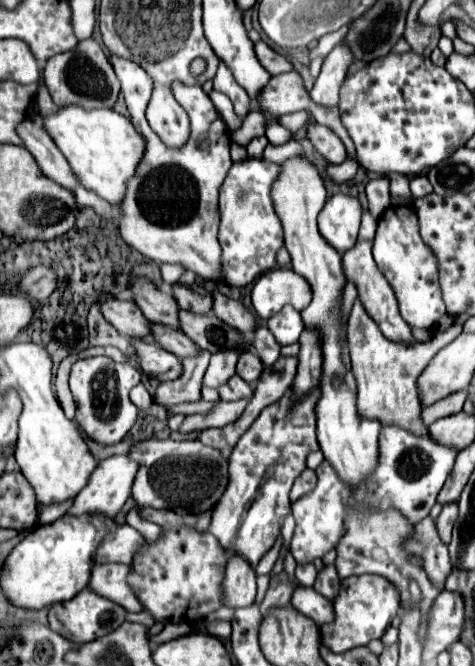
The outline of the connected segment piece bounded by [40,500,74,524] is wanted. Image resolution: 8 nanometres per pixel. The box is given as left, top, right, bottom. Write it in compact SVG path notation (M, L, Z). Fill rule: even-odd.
M66 500L66 502L54 502L50 506L44 506L42 514L40 514L40 524L48 524L48 522L54 522L58 518L62 518L68 510L70 510L70 504L74 504L74 500Z

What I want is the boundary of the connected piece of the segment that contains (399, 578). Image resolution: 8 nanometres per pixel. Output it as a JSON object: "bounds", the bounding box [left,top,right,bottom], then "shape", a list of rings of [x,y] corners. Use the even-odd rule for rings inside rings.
{"bounds":[336,510,438,640],"shape":[[[396,510],[392,512],[348,512],[348,532],[346,536],[340,540],[338,548],[336,548],[336,570],[338,576],[342,580],[350,578],[350,576],[358,576],[358,574],[378,574],[388,578],[390,582],[394,582],[396,586],[400,586],[402,592],[402,606],[406,606],[410,594],[408,594],[408,582],[410,578],[416,578],[416,582],[420,584],[422,590],[422,626],[420,626],[420,640],[424,640],[424,632],[426,632],[426,616],[428,616],[428,608],[432,604],[432,600],[438,596],[438,590],[430,584],[424,568],[412,566],[408,562],[410,554],[404,552],[402,540],[406,536],[412,534],[412,526],[406,522],[406,518],[402,514],[398,514]]]}

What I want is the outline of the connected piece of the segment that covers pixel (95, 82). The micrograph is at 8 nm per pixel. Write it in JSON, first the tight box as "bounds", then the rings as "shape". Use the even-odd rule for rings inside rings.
{"bounds":[44,38,120,108],"shape":[[[94,38],[82,40],[76,48],[50,58],[44,66],[44,84],[58,106],[82,104],[84,108],[112,108],[120,94],[120,82],[108,62],[108,56]]]}

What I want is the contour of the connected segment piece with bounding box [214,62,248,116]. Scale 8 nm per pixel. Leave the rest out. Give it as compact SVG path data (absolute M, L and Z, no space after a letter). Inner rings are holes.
M222 62L214 76L214 90L226 94L232 100L236 114L240 114L240 116L248 114L248 92L244 92L244 88L232 76L232 70Z

